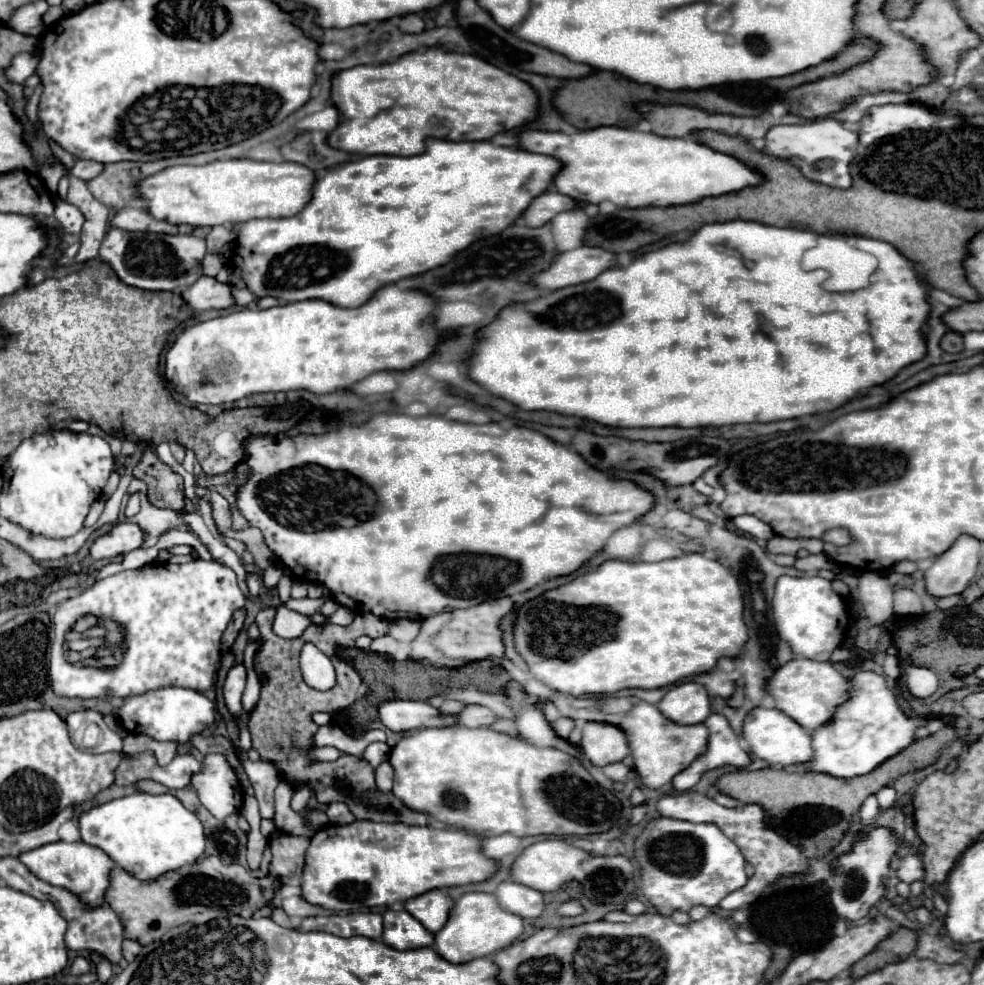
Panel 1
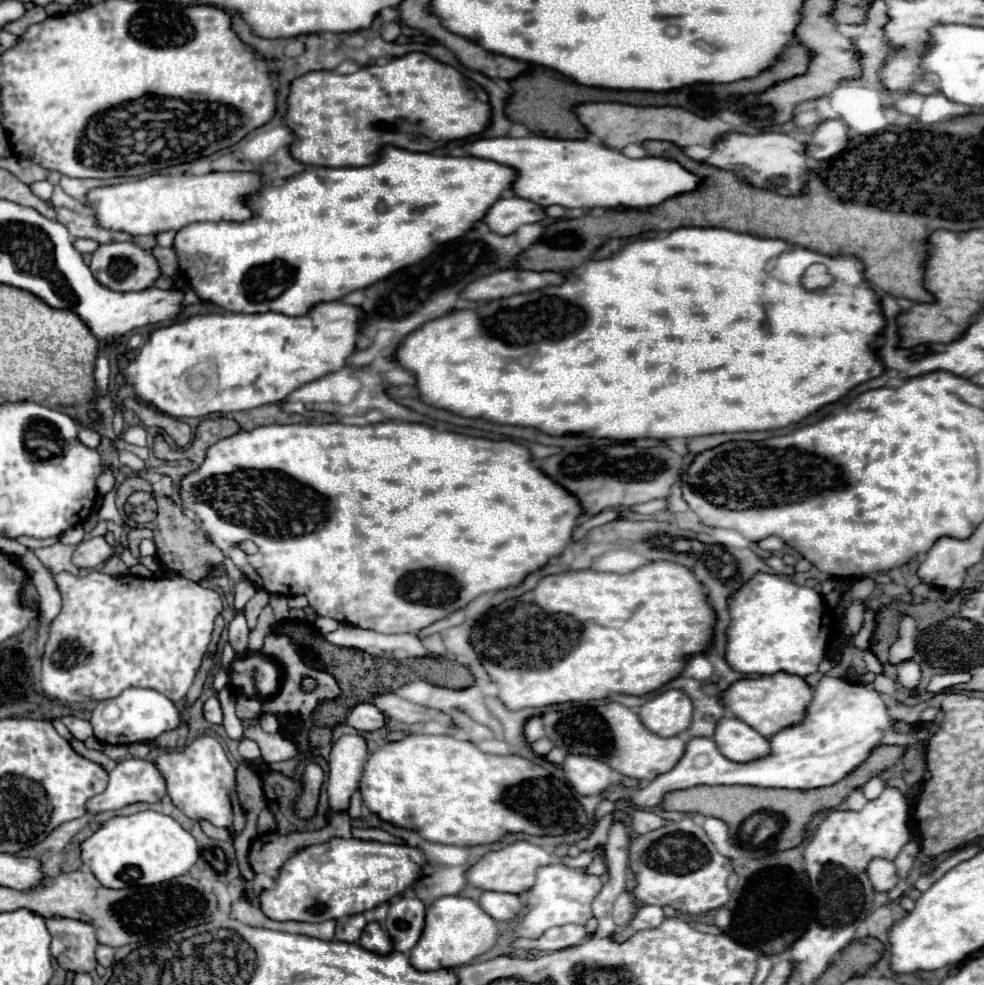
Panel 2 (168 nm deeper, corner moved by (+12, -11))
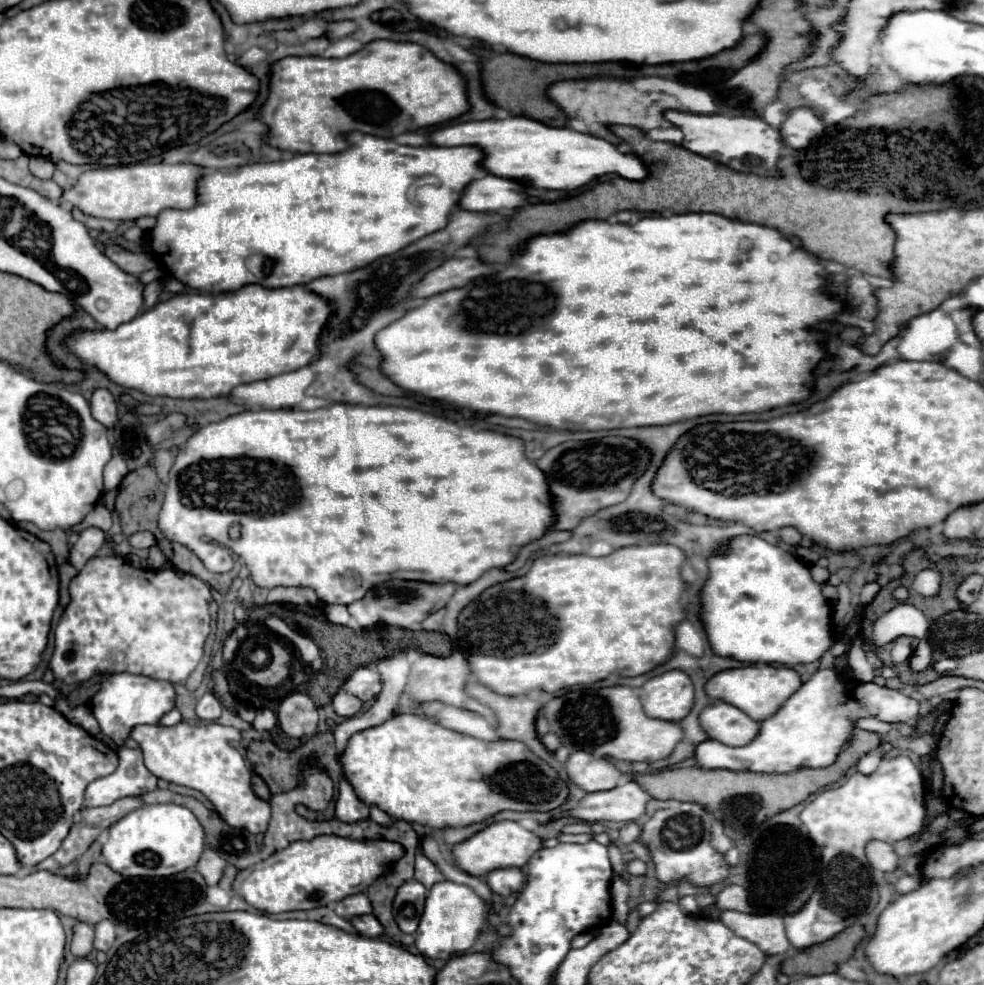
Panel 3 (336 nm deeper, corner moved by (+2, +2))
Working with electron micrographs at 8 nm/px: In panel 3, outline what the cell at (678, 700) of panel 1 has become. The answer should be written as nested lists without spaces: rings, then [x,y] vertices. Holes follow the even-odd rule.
[[[666,671],[640,687],[640,701],[652,719],[680,721],[692,709],[694,687],[686,673]]]

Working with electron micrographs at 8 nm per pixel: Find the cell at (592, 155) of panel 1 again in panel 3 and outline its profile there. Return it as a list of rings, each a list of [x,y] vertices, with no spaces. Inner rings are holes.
[[[506,117],[506,119],[486,119],[486,121],[466,121],[466,123],[452,123],[446,127],[440,127],[436,131],[432,131],[428,135],[432,145],[470,145],[470,147],[478,147],[484,153],[484,161],[480,163],[482,169],[486,173],[504,177],[504,179],[514,179],[514,181],[522,181],[522,183],[530,183],[532,187],[540,187],[540,189],[562,189],[562,191],[572,191],[576,187],[586,185],[588,181],[592,181],[592,177],[602,177],[608,171],[610,173],[618,173],[624,179],[632,179],[632,181],[642,181],[648,177],[648,169],[646,165],[630,153],[620,153],[612,143],[598,139],[594,135],[588,133],[576,133],[570,129],[558,129],[558,127],[548,127],[542,125],[534,119],[528,117]]]

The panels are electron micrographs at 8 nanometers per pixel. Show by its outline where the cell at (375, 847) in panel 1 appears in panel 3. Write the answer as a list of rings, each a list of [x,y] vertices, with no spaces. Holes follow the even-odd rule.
[[[320,835],[310,841],[290,843],[286,849],[272,853],[268,859],[258,861],[242,871],[234,879],[234,893],[248,905],[266,913],[284,913],[296,909],[314,909],[336,903],[346,895],[362,893],[378,875],[382,875],[382,863],[394,859],[402,847],[386,841],[350,841],[336,835]]]

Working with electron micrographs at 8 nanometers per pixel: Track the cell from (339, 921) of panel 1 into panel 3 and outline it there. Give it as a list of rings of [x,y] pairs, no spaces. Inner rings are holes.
[[[356,893],[356,895],[350,895],[342,901],[338,901],[334,905],[334,911],[336,911],[336,915],[340,915],[344,919],[350,919],[356,915],[366,915],[366,913],[370,913],[370,901],[366,899],[364,893]]]

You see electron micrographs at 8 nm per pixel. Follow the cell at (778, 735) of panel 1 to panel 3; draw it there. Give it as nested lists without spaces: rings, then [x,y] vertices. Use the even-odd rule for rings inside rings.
[[[724,701],[706,705],[700,711],[698,721],[708,739],[716,739],[732,747],[746,745],[750,743],[750,739],[754,739],[754,735],[758,735],[758,721]]]

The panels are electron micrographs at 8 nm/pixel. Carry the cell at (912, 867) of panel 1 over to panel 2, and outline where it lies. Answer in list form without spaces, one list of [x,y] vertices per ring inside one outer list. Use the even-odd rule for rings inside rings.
[[[876,858],[876,860],[872,860],[872,864],[868,864],[868,878],[872,880],[872,886],[878,892],[888,892],[896,886],[898,872],[896,872],[894,862]]]

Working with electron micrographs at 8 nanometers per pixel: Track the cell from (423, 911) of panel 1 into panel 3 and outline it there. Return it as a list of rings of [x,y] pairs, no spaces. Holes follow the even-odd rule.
[[[406,881],[398,887],[396,897],[392,901],[392,913],[398,927],[404,933],[414,933],[418,927],[418,919],[422,917],[422,903],[426,901],[426,889],[418,881]]]

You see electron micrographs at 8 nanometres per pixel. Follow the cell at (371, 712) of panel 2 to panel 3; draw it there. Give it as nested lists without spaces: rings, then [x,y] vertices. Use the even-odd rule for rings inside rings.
[[[342,691],[332,697],[332,703],[330,705],[332,705],[332,709],[340,717],[352,717],[352,715],[356,715],[362,709],[362,701],[358,697],[348,695],[348,693],[342,693]]]

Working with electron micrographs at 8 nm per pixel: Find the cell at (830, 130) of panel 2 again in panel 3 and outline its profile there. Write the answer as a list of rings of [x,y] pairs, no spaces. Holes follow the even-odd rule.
[[[798,107],[788,113],[788,117],[778,127],[782,143],[792,149],[802,149],[810,145],[810,139],[824,131],[824,123],[808,107]]]

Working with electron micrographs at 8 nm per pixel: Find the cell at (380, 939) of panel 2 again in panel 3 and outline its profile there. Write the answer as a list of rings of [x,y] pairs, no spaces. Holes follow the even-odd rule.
[[[362,915],[362,917],[350,917],[348,919],[354,929],[364,935],[364,937],[378,937],[382,935],[382,925],[378,923],[378,919],[374,919],[374,915]]]

